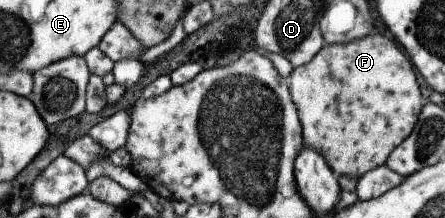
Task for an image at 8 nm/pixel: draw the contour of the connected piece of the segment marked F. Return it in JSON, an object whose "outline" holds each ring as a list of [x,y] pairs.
{"outline":[[[370,33],[370,35],[363,37],[359,40],[354,40],[345,44],[323,44],[323,46],[316,52],[316,55],[308,63],[295,67],[288,75],[287,86],[289,89],[289,96],[294,104],[297,118],[301,127],[301,140],[304,148],[314,150],[319,153],[327,163],[327,166],[333,171],[336,177],[347,176],[356,181],[361,175],[364,175],[367,171],[374,168],[384,166],[389,153],[399,143],[402,143],[406,139],[407,135],[410,135],[418,112],[424,104],[424,98],[420,94],[420,87],[416,83],[416,75],[412,71],[411,61],[402,54],[399,45],[395,41],[391,41],[382,35]]]}

